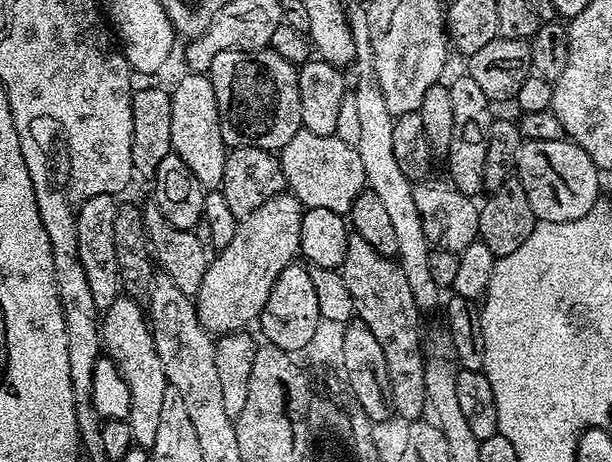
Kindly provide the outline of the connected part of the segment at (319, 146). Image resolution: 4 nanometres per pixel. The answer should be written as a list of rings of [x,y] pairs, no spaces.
[[[302,127],[294,135],[294,139],[290,139],[290,143],[286,143],[286,147],[279,150],[278,160],[284,172],[287,188],[299,199],[300,204],[305,209],[326,207],[326,211],[348,215],[351,214],[354,199],[358,199],[358,195],[365,192],[366,182],[362,169],[362,159],[358,155],[356,147],[342,143],[342,139],[338,139],[334,135],[330,137],[314,135],[314,131]]]

